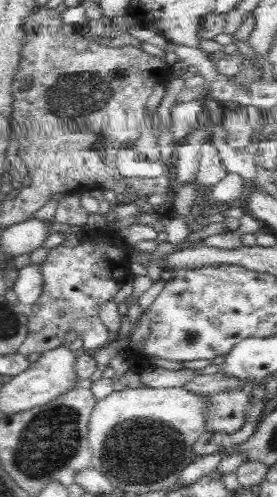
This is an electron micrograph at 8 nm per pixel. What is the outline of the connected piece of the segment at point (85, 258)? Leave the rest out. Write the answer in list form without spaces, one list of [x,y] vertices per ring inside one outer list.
[[[111,239],[107,245],[95,245],[89,241],[71,251],[61,247],[50,249],[45,263],[40,265],[44,276],[43,289],[39,299],[31,306],[27,337],[18,351],[21,355],[43,354],[60,346],[69,329],[85,335],[85,347],[89,347],[91,352],[105,339],[112,339],[110,331],[99,318],[99,309],[109,304],[108,301],[130,275],[127,257],[119,255],[115,249],[123,249],[123,242],[119,239]]]

